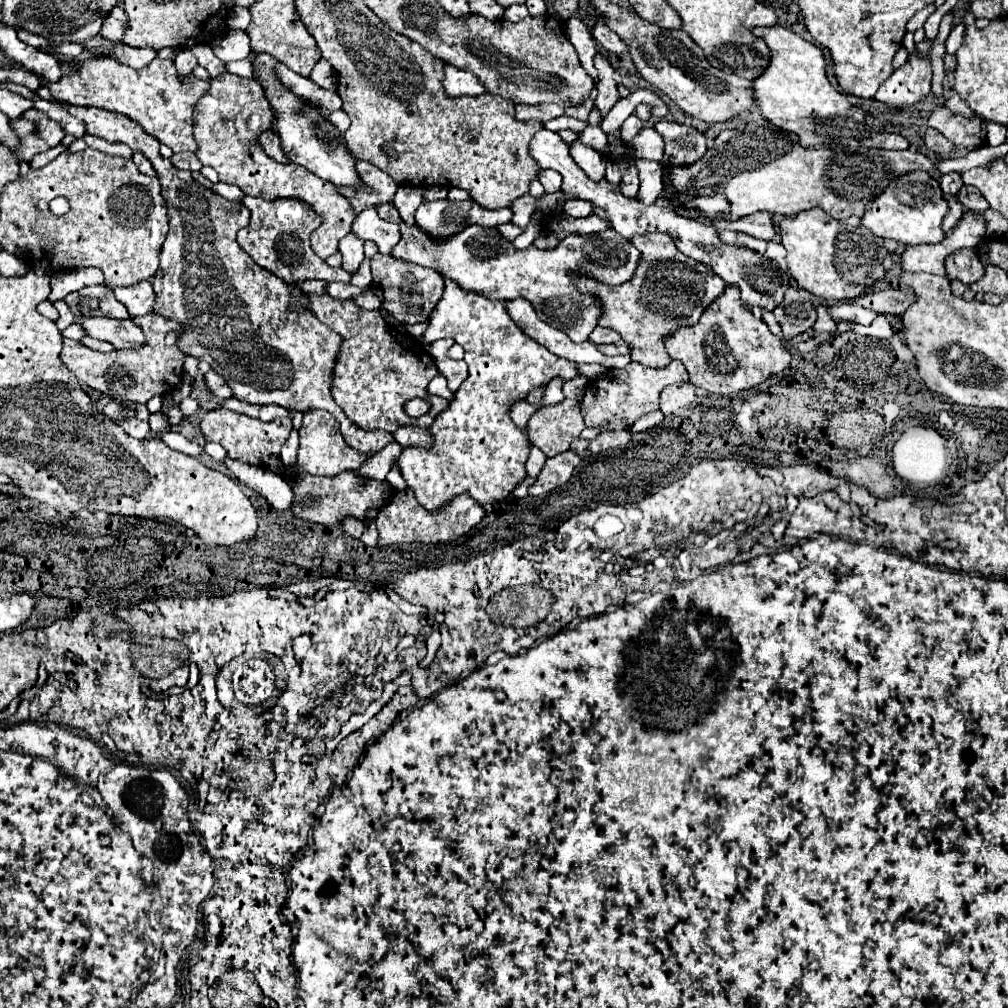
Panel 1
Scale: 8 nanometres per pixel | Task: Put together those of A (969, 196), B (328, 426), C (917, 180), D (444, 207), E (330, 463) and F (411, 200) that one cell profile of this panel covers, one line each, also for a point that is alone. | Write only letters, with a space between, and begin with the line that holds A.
A
B E
C
D
F

